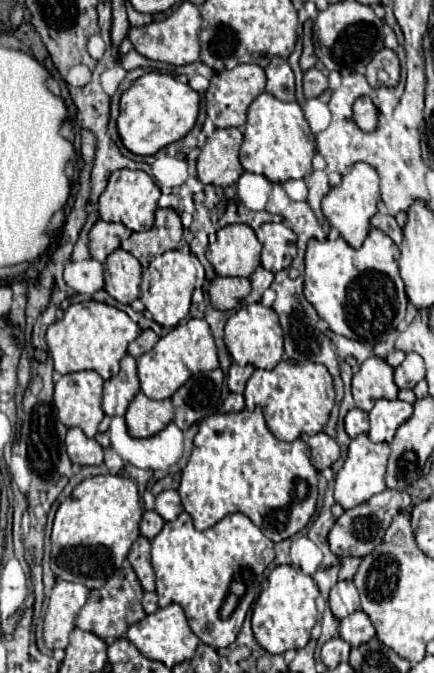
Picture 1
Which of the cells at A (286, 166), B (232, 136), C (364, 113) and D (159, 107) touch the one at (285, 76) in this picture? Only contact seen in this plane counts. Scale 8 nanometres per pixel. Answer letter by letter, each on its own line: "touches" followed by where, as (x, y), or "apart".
A: touches (277, 97)
B: apart
C: apart
D: apart

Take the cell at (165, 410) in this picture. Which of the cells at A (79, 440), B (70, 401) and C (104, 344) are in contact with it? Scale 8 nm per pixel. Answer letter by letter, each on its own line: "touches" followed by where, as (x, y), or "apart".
A: apart
B: apart
C: apart

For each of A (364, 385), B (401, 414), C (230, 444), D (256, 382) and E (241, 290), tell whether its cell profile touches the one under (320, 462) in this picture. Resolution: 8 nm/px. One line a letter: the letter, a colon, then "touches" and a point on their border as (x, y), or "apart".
A: apart
B: apart
C: touches (309, 455)
D: touches (310, 433)
E: apart

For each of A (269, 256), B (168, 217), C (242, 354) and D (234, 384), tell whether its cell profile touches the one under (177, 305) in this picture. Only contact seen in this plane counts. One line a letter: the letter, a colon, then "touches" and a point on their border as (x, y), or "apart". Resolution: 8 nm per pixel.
A: apart
B: touches (162, 253)
C: apart
D: apart

